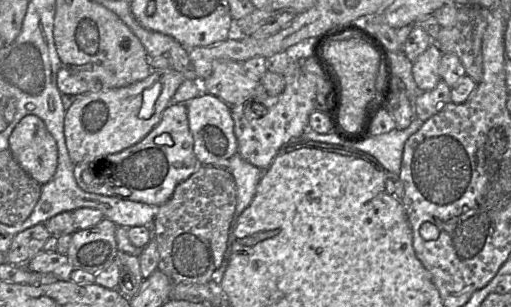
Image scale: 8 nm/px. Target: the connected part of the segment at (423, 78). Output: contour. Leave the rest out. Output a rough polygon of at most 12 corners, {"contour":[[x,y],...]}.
{"contour":[[430,44],[413,62],[413,78],[421,91],[441,81],[442,54]]}

